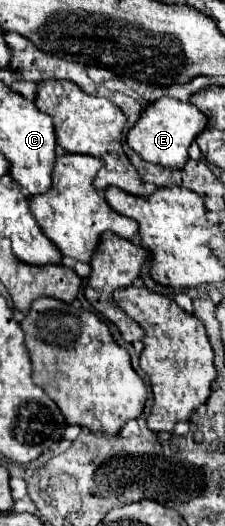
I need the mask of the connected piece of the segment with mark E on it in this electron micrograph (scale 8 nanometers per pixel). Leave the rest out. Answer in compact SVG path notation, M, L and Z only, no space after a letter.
M162 96L158 102L152 102L144 112L136 126L128 132L128 146L140 154L146 162L162 164L168 168L182 168L188 160L188 148L194 138L206 128L208 118L192 104L184 104L172 96Z

